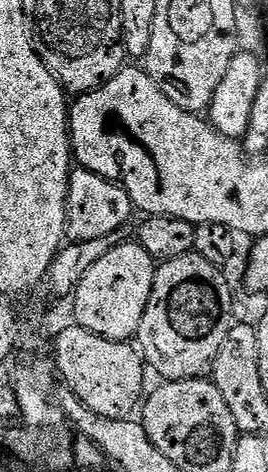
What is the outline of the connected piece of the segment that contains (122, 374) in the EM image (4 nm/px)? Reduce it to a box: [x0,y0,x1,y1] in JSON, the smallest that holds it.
[52,339,144,419]

